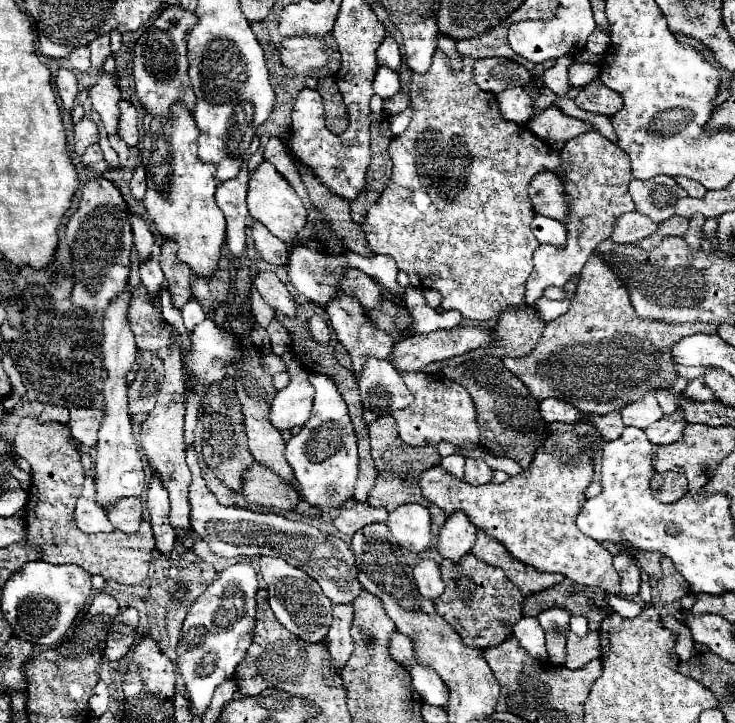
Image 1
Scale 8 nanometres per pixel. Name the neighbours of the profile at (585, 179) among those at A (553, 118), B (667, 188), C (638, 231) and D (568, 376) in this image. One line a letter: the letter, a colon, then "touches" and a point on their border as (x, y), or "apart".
A: touches (577, 135)
B: touches (630, 194)
C: touches (616, 218)
D: touches (584, 264)

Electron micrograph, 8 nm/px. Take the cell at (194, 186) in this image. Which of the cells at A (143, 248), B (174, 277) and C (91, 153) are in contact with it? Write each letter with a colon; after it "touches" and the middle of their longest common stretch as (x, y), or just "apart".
A: touches (152, 226)
B: touches (177, 257)
C: apart

